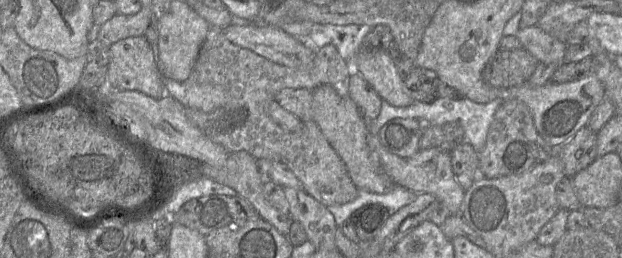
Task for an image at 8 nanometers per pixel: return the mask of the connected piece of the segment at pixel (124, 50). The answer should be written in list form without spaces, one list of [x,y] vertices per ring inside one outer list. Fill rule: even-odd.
[[[144,35],[121,39],[109,51],[108,88],[140,91],[155,99],[166,94],[152,48]]]

